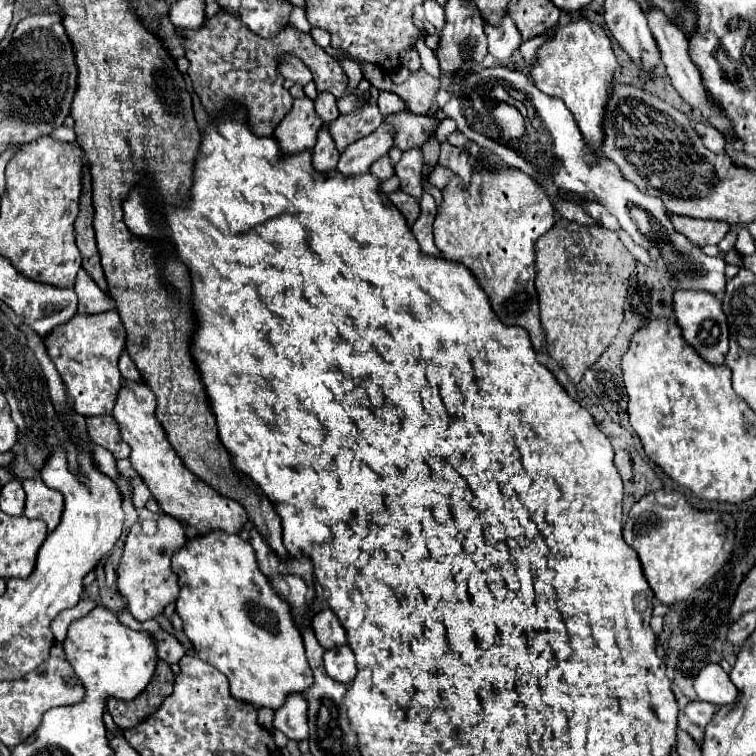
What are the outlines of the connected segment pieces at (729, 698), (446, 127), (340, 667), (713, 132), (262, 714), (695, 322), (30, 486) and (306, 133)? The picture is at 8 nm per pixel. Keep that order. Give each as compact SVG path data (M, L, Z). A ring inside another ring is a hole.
M711 663L709 667L703 667L699 675L693 681L693 687L701 701L713 703L713 705L729 705L737 701L737 687L731 683L729 675L721 669L721 665Z
M445 118L436 131L436 138L440 143L444 142L447 136L457 129L456 123L451 118Z
M341 645L341 647L325 651L323 661L325 661L327 675L337 679L339 683L351 683L355 679L355 675L357 675L355 655L353 655L349 645Z
M697 123L695 129L697 129L697 133L701 135L703 145L705 145L709 151L713 151L713 153L723 153L723 149L725 149L725 139L723 139L723 135L721 135L715 127L711 127L711 125L707 125L707 123Z
M266 707L258 709L257 722L265 729L267 730L273 729L272 725L273 717L274 717L274 711L272 709Z
M677 289L673 293L673 311L677 325L683 331L683 339L709 363L721 365L729 351L729 329L727 319L721 309L721 303L709 291L691 291L691 289Z
M41 477L35 479L25 479L23 489L27 493L25 501L25 513L27 517L39 517L41 521L47 523L49 533L59 525L61 515L63 515L63 497L49 489Z
M301 97L293 101L291 111L277 125L275 139L281 151L289 155L305 151L305 149L313 149L317 141L317 131L321 125L323 123L315 115L313 101L309 97Z

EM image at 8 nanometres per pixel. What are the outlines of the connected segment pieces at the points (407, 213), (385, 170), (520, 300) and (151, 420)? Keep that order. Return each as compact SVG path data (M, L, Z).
M399 189L399 191L391 193L389 199L403 213L403 217L407 219L407 225L411 225L417 219L417 215L419 215L419 201L413 199L413 195L407 195L405 191Z
M385 155L385 157L377 159L377 163L373 163L373 167L371 167L369 171L371 171L373 175L377 175L381 181L385 181L385 179L389 179L389 177L393 177L393 175L395 175L389 155Z
M507 165L499 167L501 171L485 171L475 169L471 185L461 189L461 179L453 177L451 183L443 191L443 205L439 207L437 219L433 223L433 237L435 245L439 247L441 255L451 261L463 263L477 281L481 283L483 291L489 295L491 307L503 323L515 323L523 327L533 343L535 351L541 351L545 345L545 331L539 321L539 297L535 289L535 243L541 235L545 235L555 223L555 209L541 185L529 175L519 169L509 169Z
M129 379L121 381L113 417L117 419L121 439L131 447L131 467L141 475L159 507L171 517L193 525L199 533L209 533L215 529L221 529L225 533L239 533L247 521L245 509L237 501L219 495L213 487L197 479L197 475L193 475L183 465L171 443L167 441L161 423L155 419L155 405L155 395L147 385Z

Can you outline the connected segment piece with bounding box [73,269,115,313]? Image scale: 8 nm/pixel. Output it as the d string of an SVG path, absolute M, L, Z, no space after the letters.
M81 269L77 273L75 279L75 293L79 297L79 313L105 313L115 309L113 297L103 293L97 283L93 283L93 279L89 279L89 275L85 275L85 269Z

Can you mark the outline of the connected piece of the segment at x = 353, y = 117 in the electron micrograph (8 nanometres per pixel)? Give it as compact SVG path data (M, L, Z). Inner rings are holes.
M373 89L367 105L363 105L359 111L339 115L331 123L329 131L331 131L339 151L343 151L347 145L355 143L357 139L371 135L383 123L383 115L379 113L379 107L375 101L377 101L377 91Z

